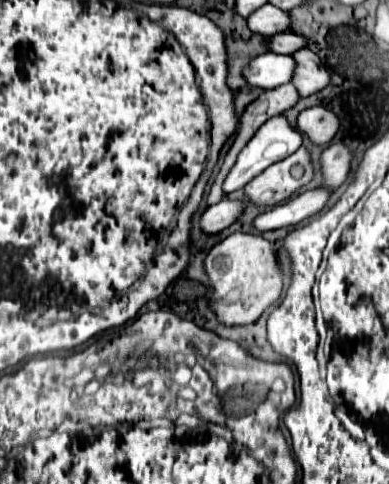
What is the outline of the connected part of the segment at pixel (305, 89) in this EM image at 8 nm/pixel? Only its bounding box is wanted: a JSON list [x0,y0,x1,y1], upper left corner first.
[291,49,329,97]

